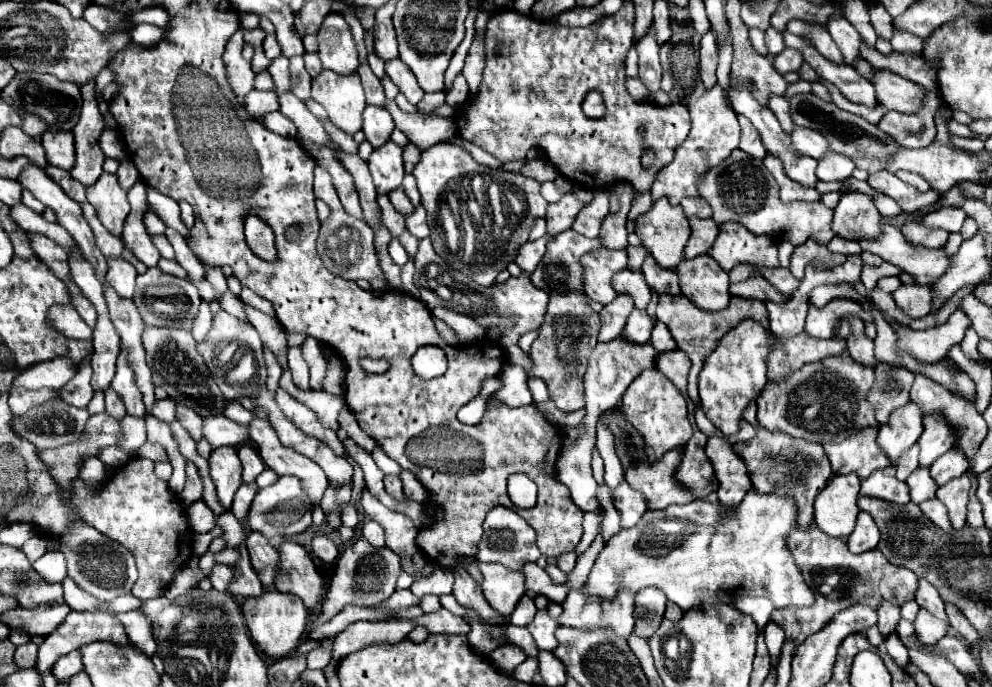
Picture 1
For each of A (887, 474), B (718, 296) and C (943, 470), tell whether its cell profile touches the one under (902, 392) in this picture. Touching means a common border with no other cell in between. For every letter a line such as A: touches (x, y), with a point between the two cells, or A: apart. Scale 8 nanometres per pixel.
A: apart
B: apart
C: apart

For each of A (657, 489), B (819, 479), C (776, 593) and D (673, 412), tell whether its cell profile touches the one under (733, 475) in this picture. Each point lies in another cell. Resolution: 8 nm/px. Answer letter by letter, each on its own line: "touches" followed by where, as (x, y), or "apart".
A: apart
B: touches (748, 476)
C: touches (733, 508)
D: apart

